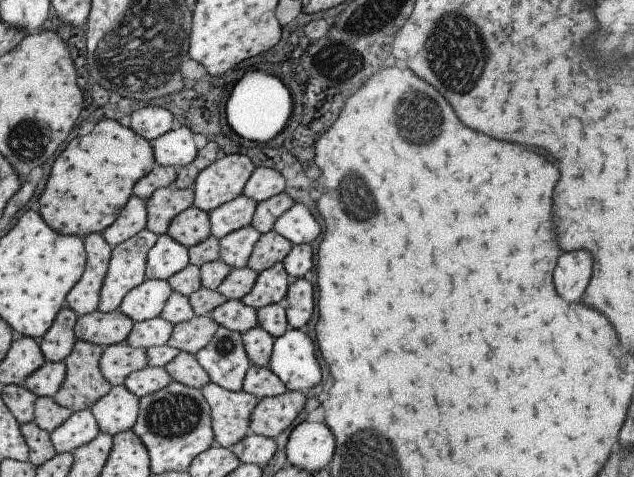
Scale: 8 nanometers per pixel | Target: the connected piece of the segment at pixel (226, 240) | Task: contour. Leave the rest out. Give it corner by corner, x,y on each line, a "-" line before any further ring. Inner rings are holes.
244,226
227,233
218,240
218,259
231,268
243,268
247,265
252,246
260,234
252,226

